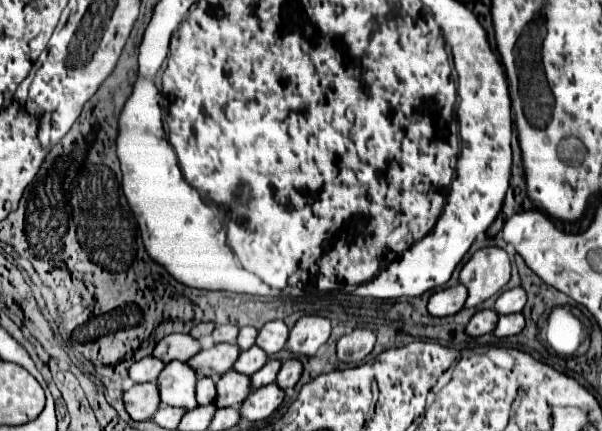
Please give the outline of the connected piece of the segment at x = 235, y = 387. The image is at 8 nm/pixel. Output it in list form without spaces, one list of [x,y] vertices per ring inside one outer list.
[[[235,370],[225,372],[217,380],[217,398],[215,406],[217,408],[237,408],[247,396],[249,396],[249,378],[243,374],[237,374]]]

